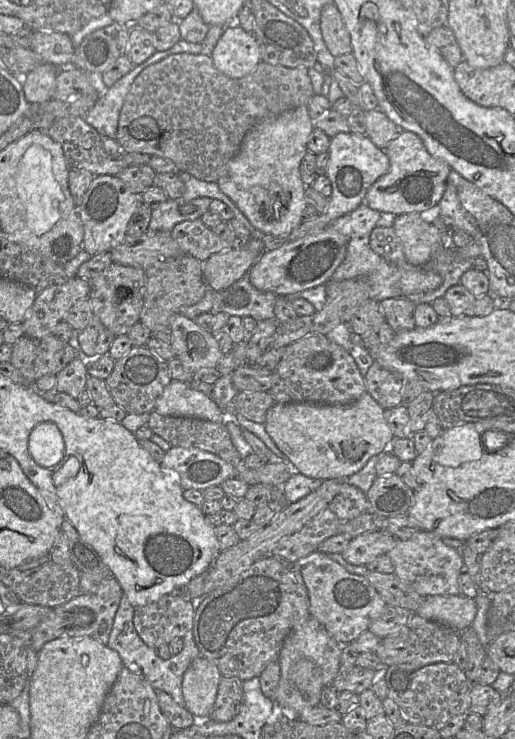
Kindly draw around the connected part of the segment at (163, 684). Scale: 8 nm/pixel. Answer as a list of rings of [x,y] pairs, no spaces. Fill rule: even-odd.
[[[123,595],[115,614],[107,646],[118,652],[124,667],[128,667],[133,672],[142,673],[155,691],[166,692],[178,705],[185,707],[182,693],[183,675],[193,660],[201,656],[192,631],[187,632],[183,637],[184,645],[181,652],[168,660],[163,660],[159,657],[157,650],[148,647],[137,634],[133,625],[134,612],[134,607],[129,603],[127,597]]]

